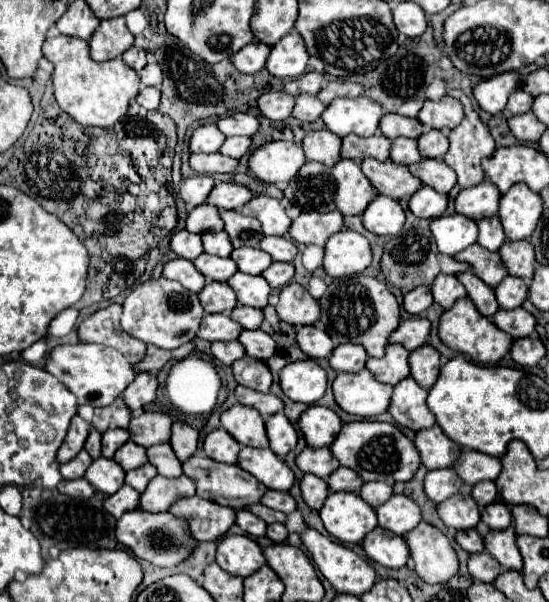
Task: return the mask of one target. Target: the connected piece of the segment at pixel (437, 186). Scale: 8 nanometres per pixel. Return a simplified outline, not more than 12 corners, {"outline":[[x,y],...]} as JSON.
{"outline":[[423,159],[409,171],[447,195],[457,183],[443,159]]}

